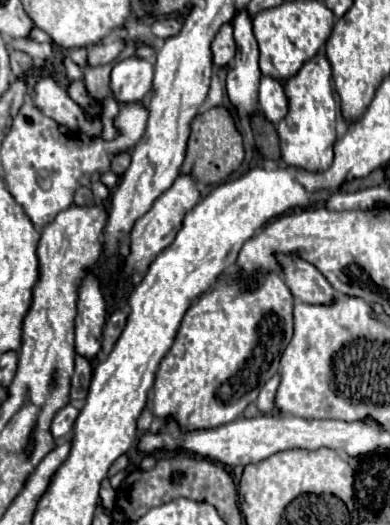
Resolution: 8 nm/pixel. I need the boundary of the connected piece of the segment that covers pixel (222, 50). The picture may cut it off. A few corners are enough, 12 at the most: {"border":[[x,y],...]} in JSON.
{"border":[[227,22],[217,32],[213,62],[221,68],[235,56],[233,26]]}

